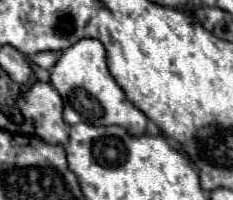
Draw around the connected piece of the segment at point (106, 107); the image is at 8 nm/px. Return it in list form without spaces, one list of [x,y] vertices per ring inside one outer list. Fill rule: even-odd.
[[[81,39],[73,47],[61,53],[57,65],[51,69],[51,85],[63,99],[63,119],[69,125],[119,125],[125,127],[131,137],[147,133],[147,117],[127,101],[123,89],[111,77],[105,63],[105,47],[97,39]]]

